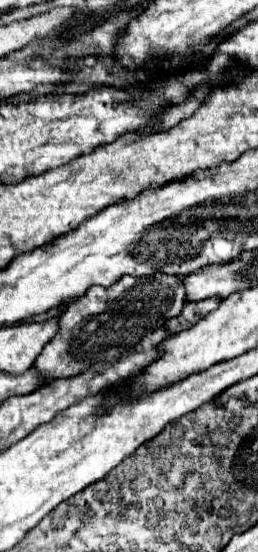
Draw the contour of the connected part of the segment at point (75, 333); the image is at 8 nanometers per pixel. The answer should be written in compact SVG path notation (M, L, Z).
M156 273L154 277L134 279L122 277L112 287L94 287L86 295L74 299L58 313L58 333L48 341L34 361L42 383L70 379L88 371L96 363L114 363L122 353L134 349L146 333L162 327L164 321L176 317L184 307L184 287L178 277Z

